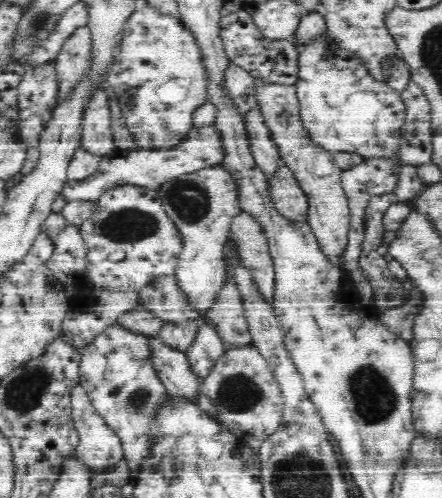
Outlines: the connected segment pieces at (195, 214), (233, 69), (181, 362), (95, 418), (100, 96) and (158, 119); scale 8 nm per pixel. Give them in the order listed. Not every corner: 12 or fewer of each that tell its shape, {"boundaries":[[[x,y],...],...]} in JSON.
{"boundaries":[[[216,165],[157,191],[183,240],[173,275],[202,318],[225,280],[240,211]],[[232,63],[225,85],[242,115],[258,104],[258,83]],[[151,346],[157,375],[168,395],[198,406],[202,382],[186,354]],[[80,384],[72,389],[75,456],[91,474],[125,452]],[[96,92],[86,109],[81,147],[119,152],[110,132],[109,99]],[[139,4],[107,76],[137,149],[193,129],[206,77],[178,16]]]}

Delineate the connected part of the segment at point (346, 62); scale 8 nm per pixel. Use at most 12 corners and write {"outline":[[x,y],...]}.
{"outline":[[326,33],[297,97],[330,153],[395,158],[404,103]]}

